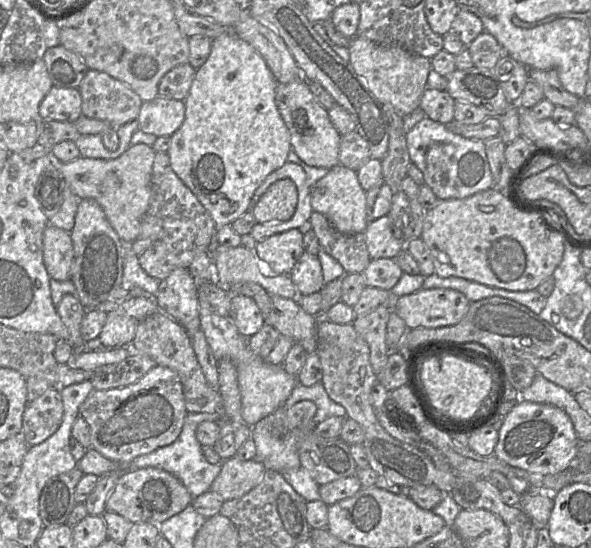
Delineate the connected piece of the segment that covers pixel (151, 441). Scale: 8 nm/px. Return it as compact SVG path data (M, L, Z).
M156 365L133 384L106 390L94 389L79 406L79 415L90 427L91 448L119 466L172 444L180 435L187 415L178 374Z

